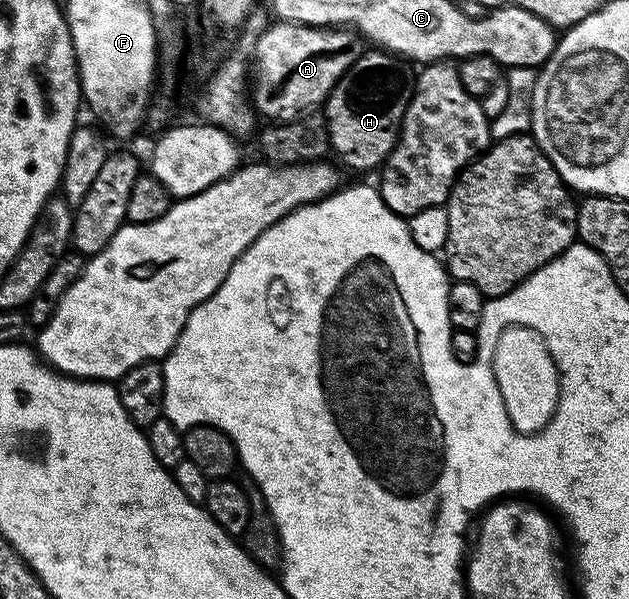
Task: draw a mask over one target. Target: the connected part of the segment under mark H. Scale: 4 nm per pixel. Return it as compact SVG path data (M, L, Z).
M367 48L326 98L324 116L330 147L333 156L338 156L348 168L377 170L394 149L406 108L414 94L416 73L409 67L397 53Z

